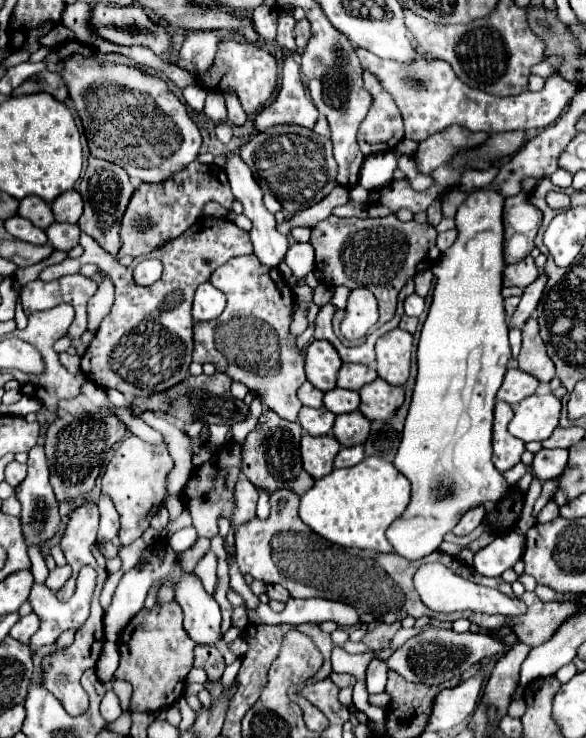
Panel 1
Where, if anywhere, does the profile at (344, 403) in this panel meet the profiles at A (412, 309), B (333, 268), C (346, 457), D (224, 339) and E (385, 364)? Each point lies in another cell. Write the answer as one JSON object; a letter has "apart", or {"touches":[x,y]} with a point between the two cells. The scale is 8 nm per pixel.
{"A":"apart","B":"apart","C":"apart","D":"apart","E":"apart"}

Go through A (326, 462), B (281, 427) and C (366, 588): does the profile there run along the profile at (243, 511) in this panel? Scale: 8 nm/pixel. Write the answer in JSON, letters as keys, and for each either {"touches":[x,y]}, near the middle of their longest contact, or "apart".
{"A":"apart","B":{"touches":[249,480]},"C":{"touches":[244,522]}}

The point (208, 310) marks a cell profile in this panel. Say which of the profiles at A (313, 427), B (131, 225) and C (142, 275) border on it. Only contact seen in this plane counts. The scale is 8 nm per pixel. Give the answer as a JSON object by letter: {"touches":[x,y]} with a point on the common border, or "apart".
{"A":"apart","B":"apart","C":"apart"}

